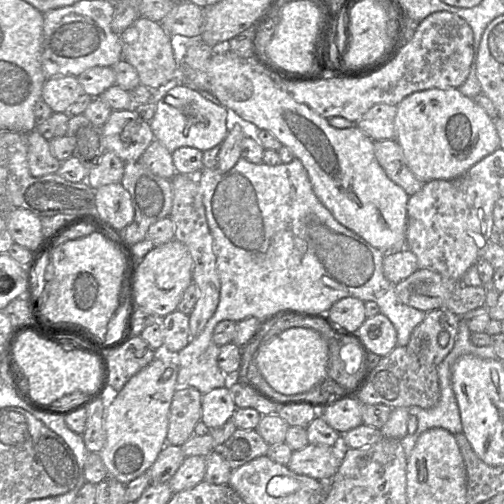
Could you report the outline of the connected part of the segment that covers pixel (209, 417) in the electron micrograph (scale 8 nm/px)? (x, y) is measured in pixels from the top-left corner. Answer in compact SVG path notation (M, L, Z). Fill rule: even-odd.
M220 387L203 394L201 399L201 421L215 429L231 419L237 409L228 387Z

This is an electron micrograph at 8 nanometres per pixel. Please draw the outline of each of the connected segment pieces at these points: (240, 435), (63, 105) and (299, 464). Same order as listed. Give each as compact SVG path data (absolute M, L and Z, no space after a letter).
M237 428L228 440L216 447L215 451L222 455L233 470L257 457L266 456L268 448L269 444L256 429Z
M56 76L46 80L41 98L55 113L63 113L85 92L75 76Z
M309 444L301 450L293 451L287 467L296 474L317 480L330 479L339 469L342 450L342 447Z

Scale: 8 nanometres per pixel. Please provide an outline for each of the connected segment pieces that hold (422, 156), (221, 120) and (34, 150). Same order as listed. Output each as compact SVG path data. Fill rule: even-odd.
M432 88L414 92L405 97L396 107L394 139L400 145L409 169L424 184L431 180L456 178L499 148L500 140L494 120L473 99L464 96L457 88Z
M174 82L165 86L168 91L156 103L156 112L149 121L154 139L170 153L180 147L193 147L203 152L221 145L234 120L234 112L231 117L226 107L188 84Z
M36 130L28 134L27 160L29 171L34 177L56 173L62 163L51 154L49 140Z

